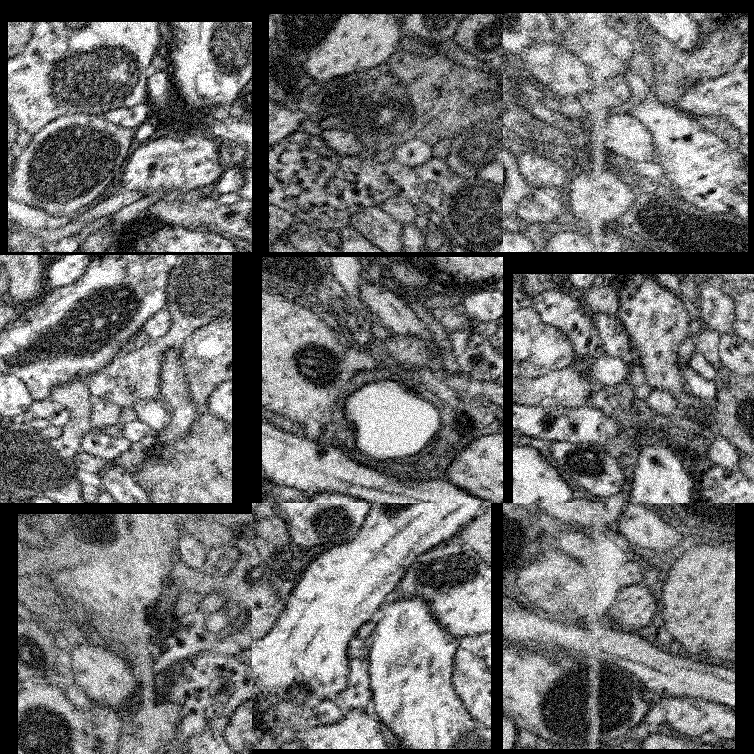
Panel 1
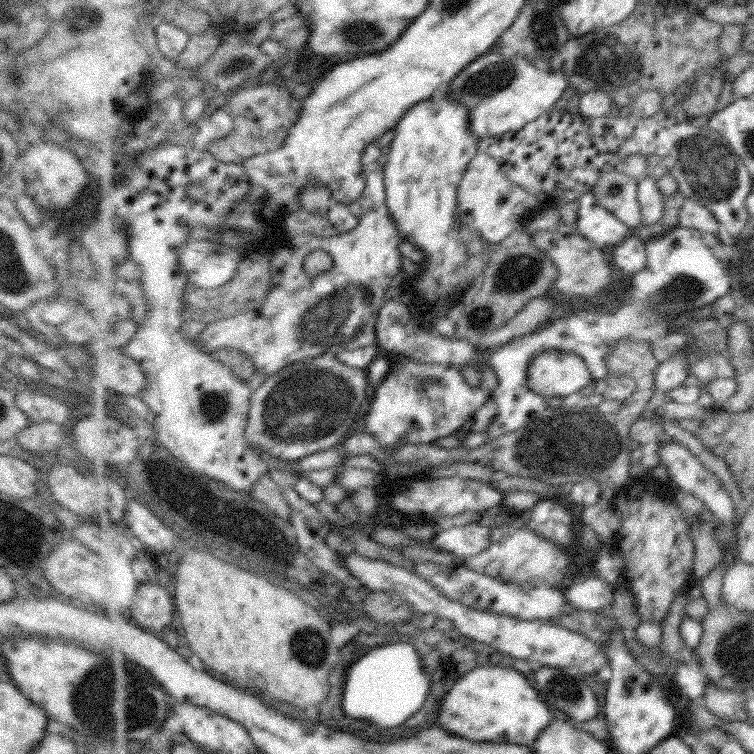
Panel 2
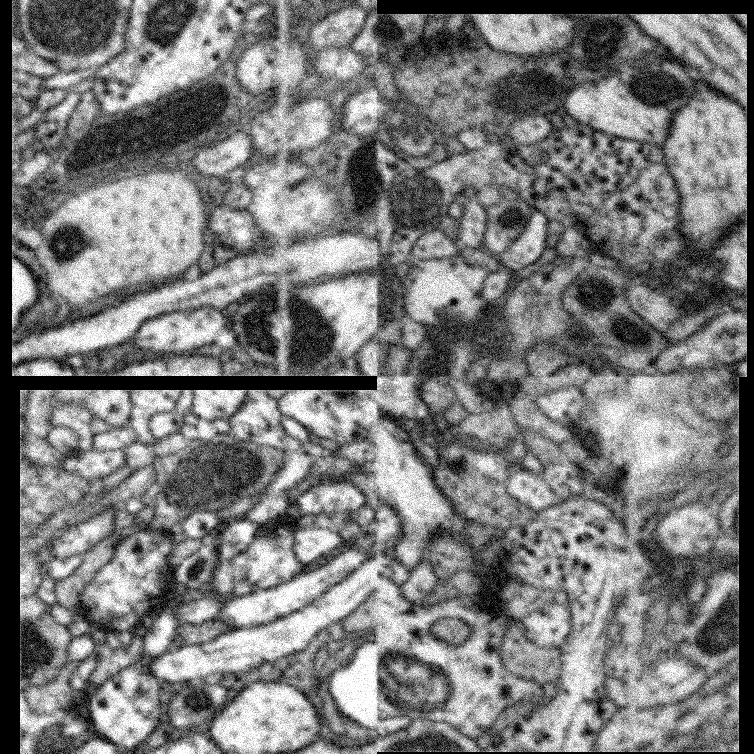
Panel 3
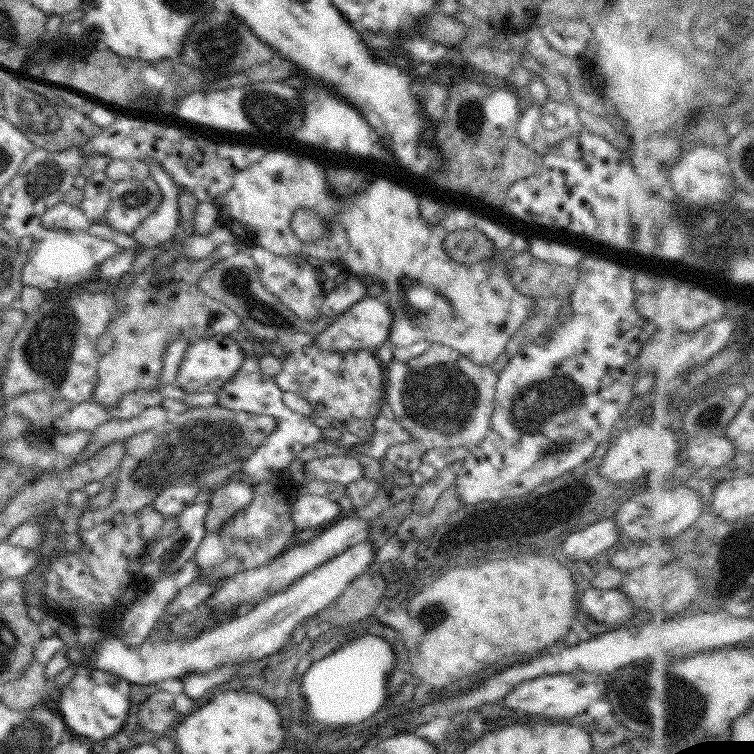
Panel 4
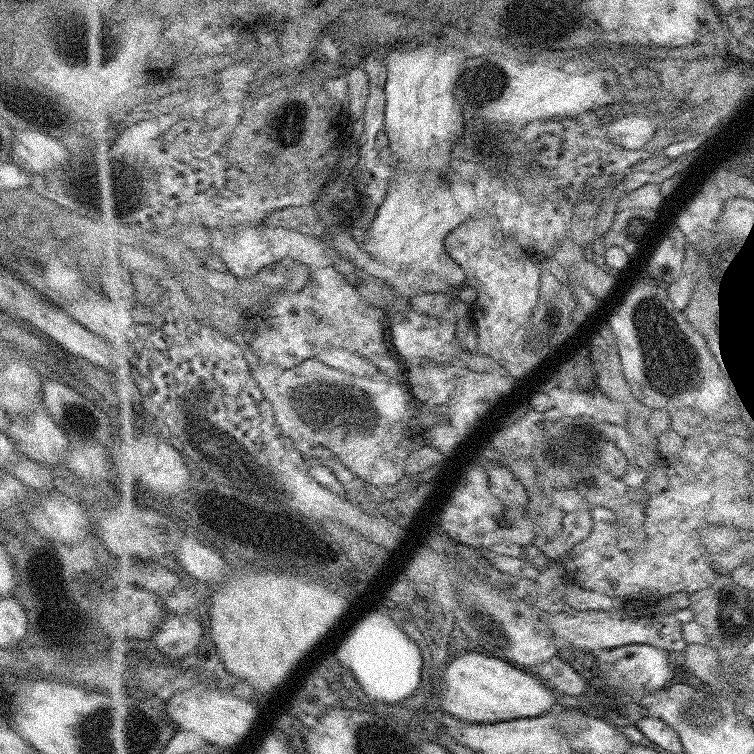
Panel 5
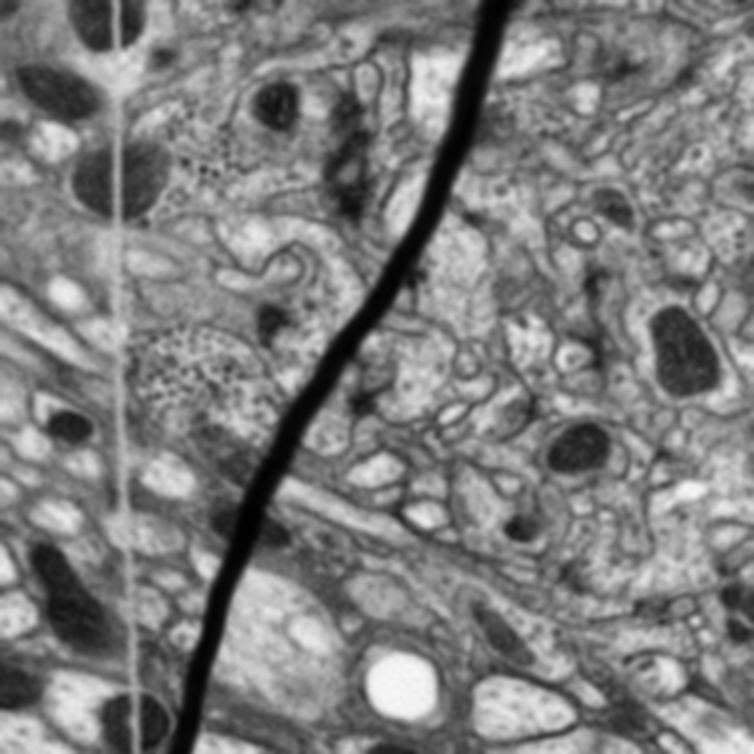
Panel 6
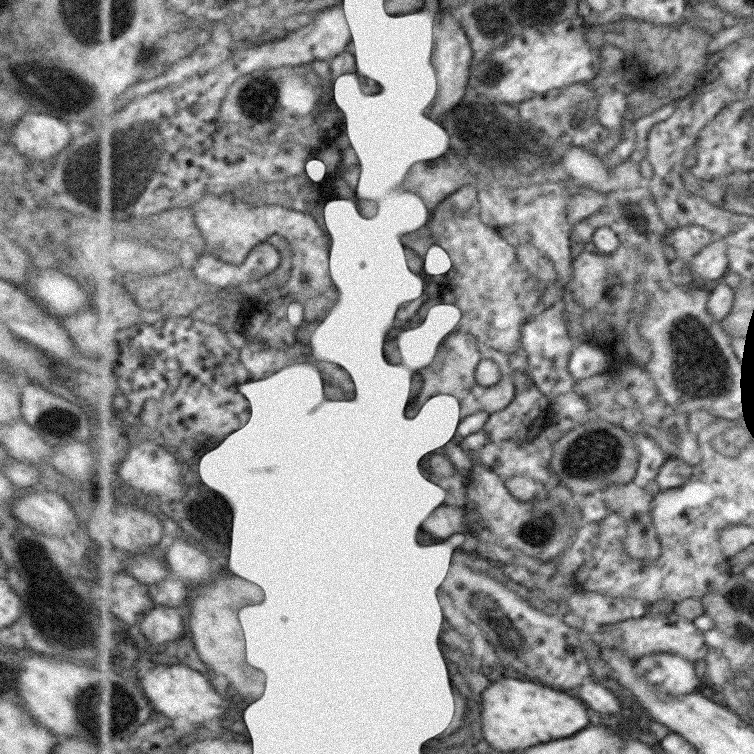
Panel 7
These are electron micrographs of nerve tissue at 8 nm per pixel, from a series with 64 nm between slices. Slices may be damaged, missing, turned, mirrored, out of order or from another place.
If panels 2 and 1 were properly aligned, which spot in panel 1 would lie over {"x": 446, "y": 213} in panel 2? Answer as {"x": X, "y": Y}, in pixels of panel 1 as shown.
{"x": 445, "y": 708}

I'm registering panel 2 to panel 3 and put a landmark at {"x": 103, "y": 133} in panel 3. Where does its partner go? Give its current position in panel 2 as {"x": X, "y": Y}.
{"x": 257, "y": 525}

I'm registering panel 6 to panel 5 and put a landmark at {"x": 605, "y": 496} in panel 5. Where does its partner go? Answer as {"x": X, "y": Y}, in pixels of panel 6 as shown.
{"x": 608, "y": 496}

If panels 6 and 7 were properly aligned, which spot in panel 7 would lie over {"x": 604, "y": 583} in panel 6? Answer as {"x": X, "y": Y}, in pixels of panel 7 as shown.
{"x": 613, "y": 587}

